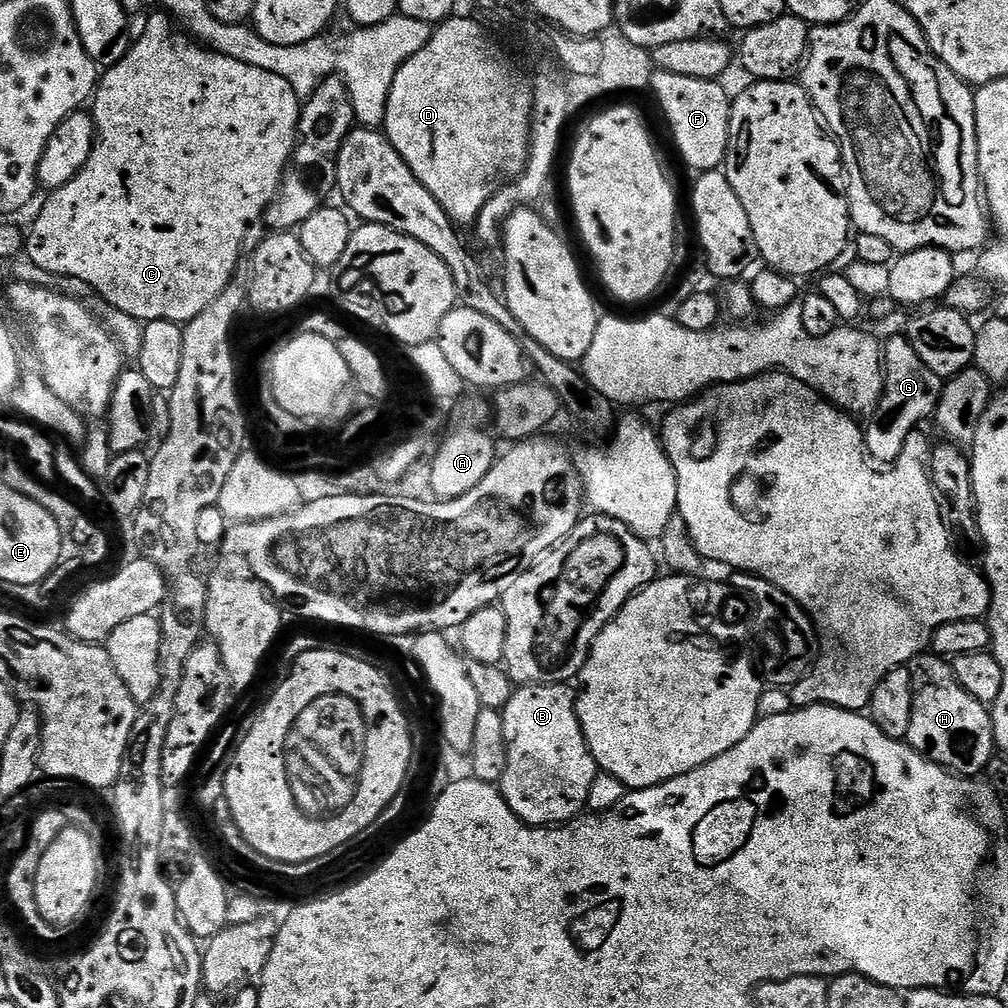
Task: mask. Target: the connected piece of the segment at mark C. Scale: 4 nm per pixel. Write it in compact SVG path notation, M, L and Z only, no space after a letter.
M156 10L149 16L152 17L145 22L144 33L137 40L135 37L122 62L99 77L90 104L90 115L96 123L96 143L92 145L90 158L73 180L55 189L49 195L52 197L41 206L32 229L26 232L26 256L28 252L30 263L50 274L82 278L82 282L86 282L86 286L90 286L97 296L101 296L110 306L122 310L122 314L130 314L135 320L169 320L184 326L226 290L242 257L240 247L246 230L263 216L276 199L284 169L289 167L292 153L296 151L302 100L294 94L286 78L278 78L278 74L270 74L270 70L258 70L258 66L246 66L246 62L238 62L238 58L226 58L207 46L201 46L183 31L176 32L177 25L167 12Z

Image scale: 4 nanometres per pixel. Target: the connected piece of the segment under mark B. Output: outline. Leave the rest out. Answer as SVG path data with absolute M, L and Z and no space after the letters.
M567 683L525 684L513 691L502 710L506 730L506 774L498 785L504 800L524 823L533 826L567 824L585 811L590 786L597 774L596 759L590 754L576 713L576 692Z

